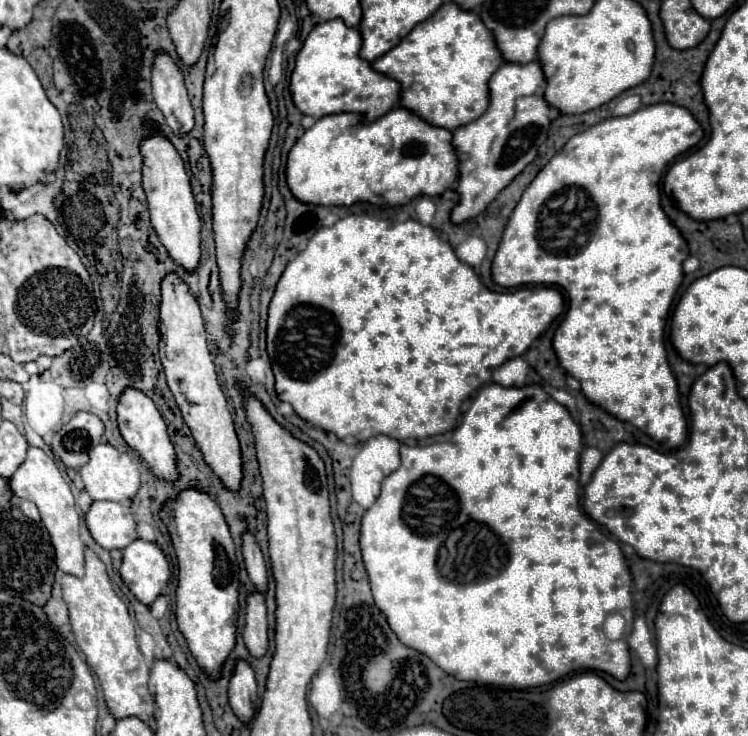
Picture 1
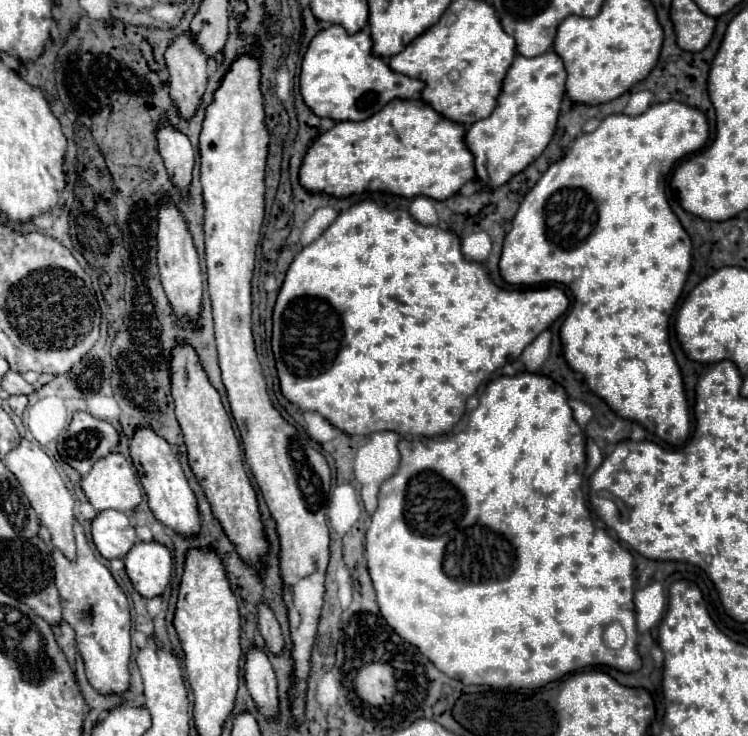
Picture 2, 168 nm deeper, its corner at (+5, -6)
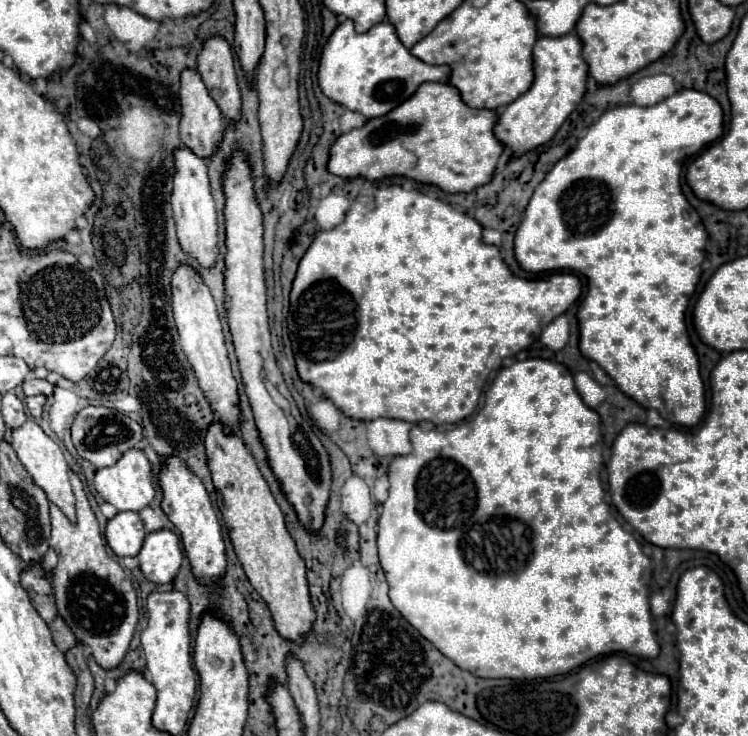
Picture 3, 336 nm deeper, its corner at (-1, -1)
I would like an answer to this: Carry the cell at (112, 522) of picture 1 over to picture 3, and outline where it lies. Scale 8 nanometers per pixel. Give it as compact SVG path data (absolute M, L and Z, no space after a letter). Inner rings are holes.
M134 511L116 513L106 523L106 541L118 557L134 557L144 543L144 523Z

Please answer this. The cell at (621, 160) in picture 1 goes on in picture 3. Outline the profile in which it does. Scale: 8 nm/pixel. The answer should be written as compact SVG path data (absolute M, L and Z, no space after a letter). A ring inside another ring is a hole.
M682 89L674 93L672 97L652 105L652 107L640 107L640 105L620 105L610 111L606 111L590 129L588 133L578 141L578 145L562 157L552 171L544 177L544 181L536 187L526 211L524 219L516 231L514 237L514 257L518 265L528 273L544 273L544 271L574 271L582 273L588 279L588 293L586 301L578 307L578 325L580 325L580 353L586 359L596 361L618 385L618 389L640 403L646 409L656 409L662 419L670 421L672 425L680 427L694 427L698 425L706 403L704 403L704 383L700 379L698 371L698 357L694 353L694 347L690 345L686 323L684 323L684 311L688 307L688 299L694 293L698 279L700 279L700 265L704 261L704 245L706 245L706 231L704 225L694 211L694 207L684 199L680 191L680 173L686 159L696 155L702 147L716 141L722 135L722 109L716 99L712 99L706 93L694 91L694 89Z

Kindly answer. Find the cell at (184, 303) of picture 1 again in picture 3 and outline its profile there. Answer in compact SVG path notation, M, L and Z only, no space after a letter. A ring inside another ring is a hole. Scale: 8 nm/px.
M212 421L206 431L204 447L212 483L218 493L218 507L244 573L252 587L268 603L278 633L286 639L302 643L312 627L314 609L308 595L304 561L300 559L294 541L286 531L284 515L238 433L226 433L220 421Z

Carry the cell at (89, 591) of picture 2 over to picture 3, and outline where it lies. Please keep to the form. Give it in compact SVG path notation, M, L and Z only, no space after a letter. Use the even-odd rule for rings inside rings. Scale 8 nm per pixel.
M70 473L72 489L76 495L76 525L72 525L56 505L50 507L52 537L50 547L58 553L58 565L54 567L54 597L58 613L64 617L76 639L92 649L96 663L102 669L116 669L128 649L138 623L136 591L128 573L108 555L106 545L100 537L98 521L90 509L84 493L84 485L78 475Z

